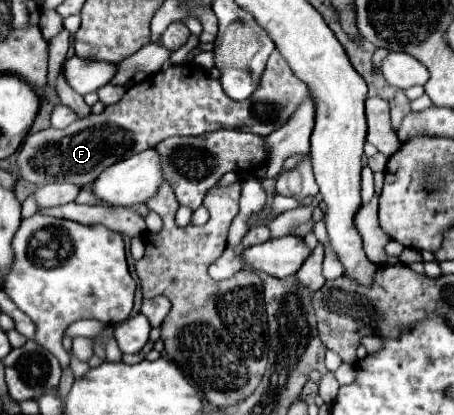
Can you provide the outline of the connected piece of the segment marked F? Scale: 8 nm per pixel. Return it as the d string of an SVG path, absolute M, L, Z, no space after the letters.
M278 50L270 54L260 86L244 102L230 100L222 90L222 84L192 62L170 66L128 88L124 98L106 106L102 114L76 120L64 130L46 128L30 134L18 154L20 176L32 184L68 182L82 188L110 164L144 152L146 148L154 148L170 136L198 136L222 128L268 136L284 126L304 100L306 84L294 76Z

